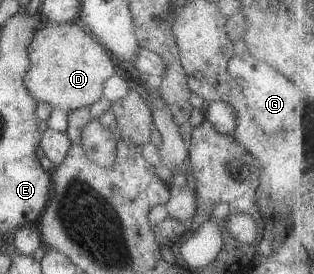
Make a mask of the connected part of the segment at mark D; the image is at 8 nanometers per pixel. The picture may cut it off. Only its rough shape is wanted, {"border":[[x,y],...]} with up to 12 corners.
{"border":[[86,29],[35,31],[27,93],[66,112],[87,108],[120,71]]}

